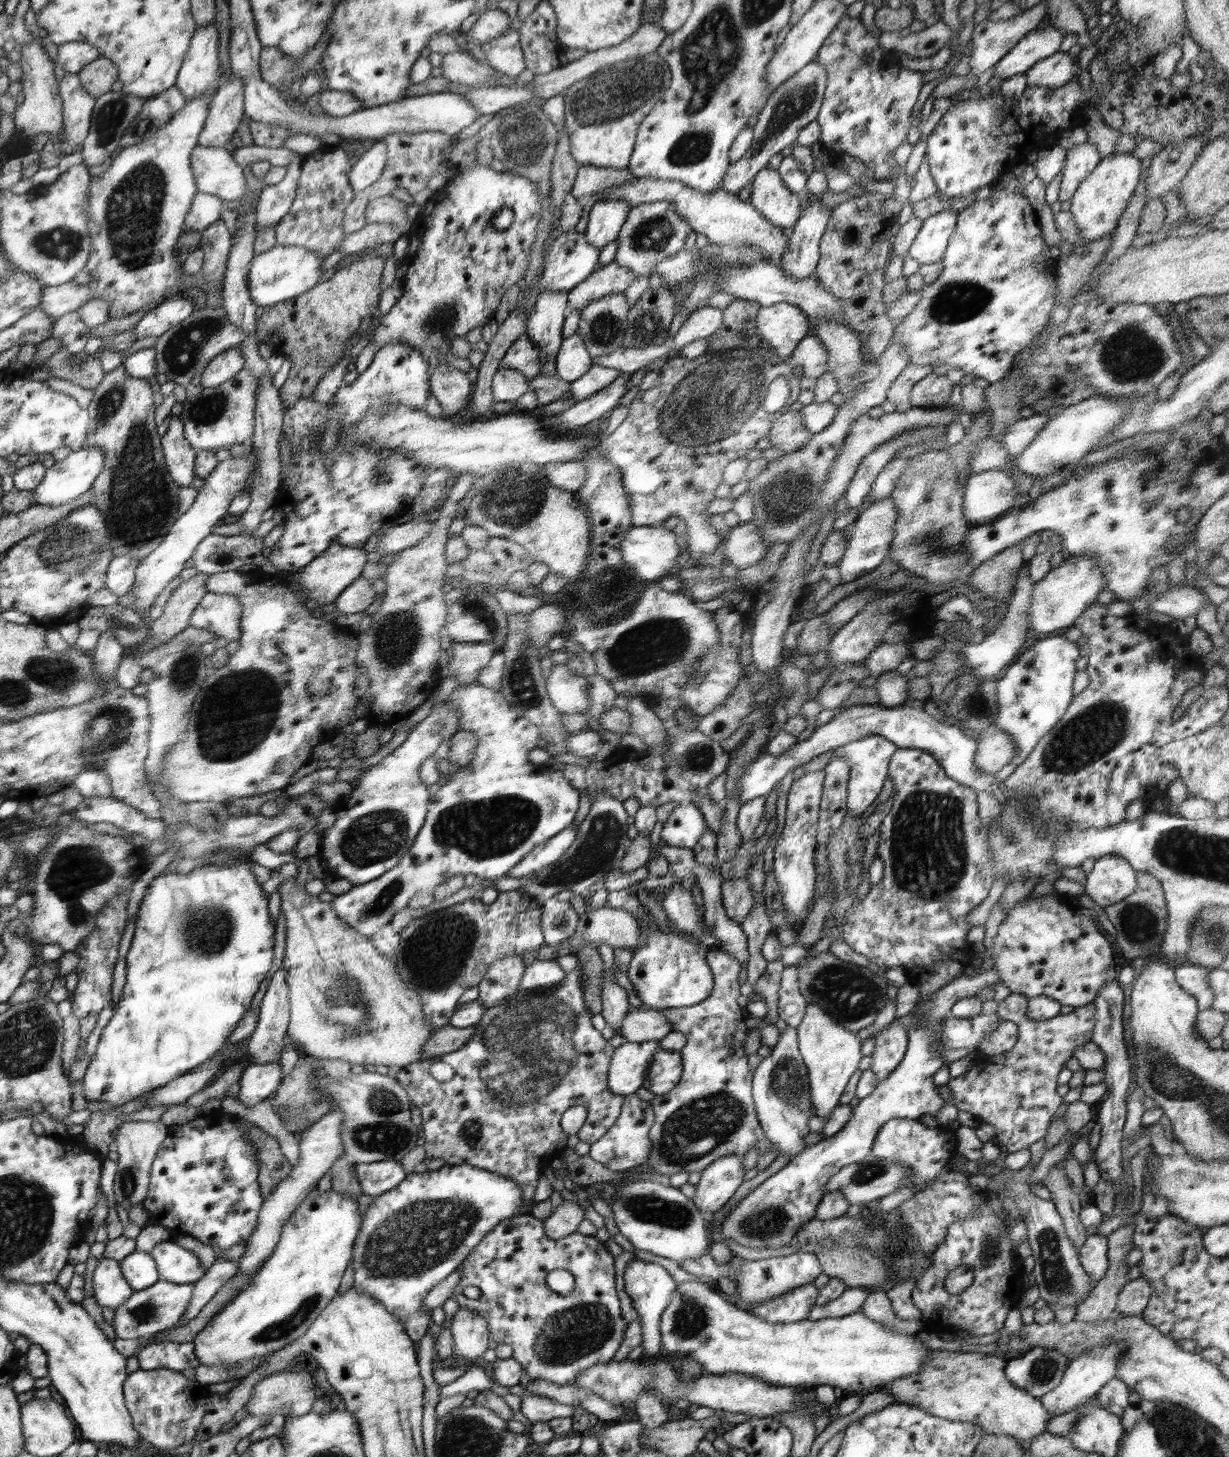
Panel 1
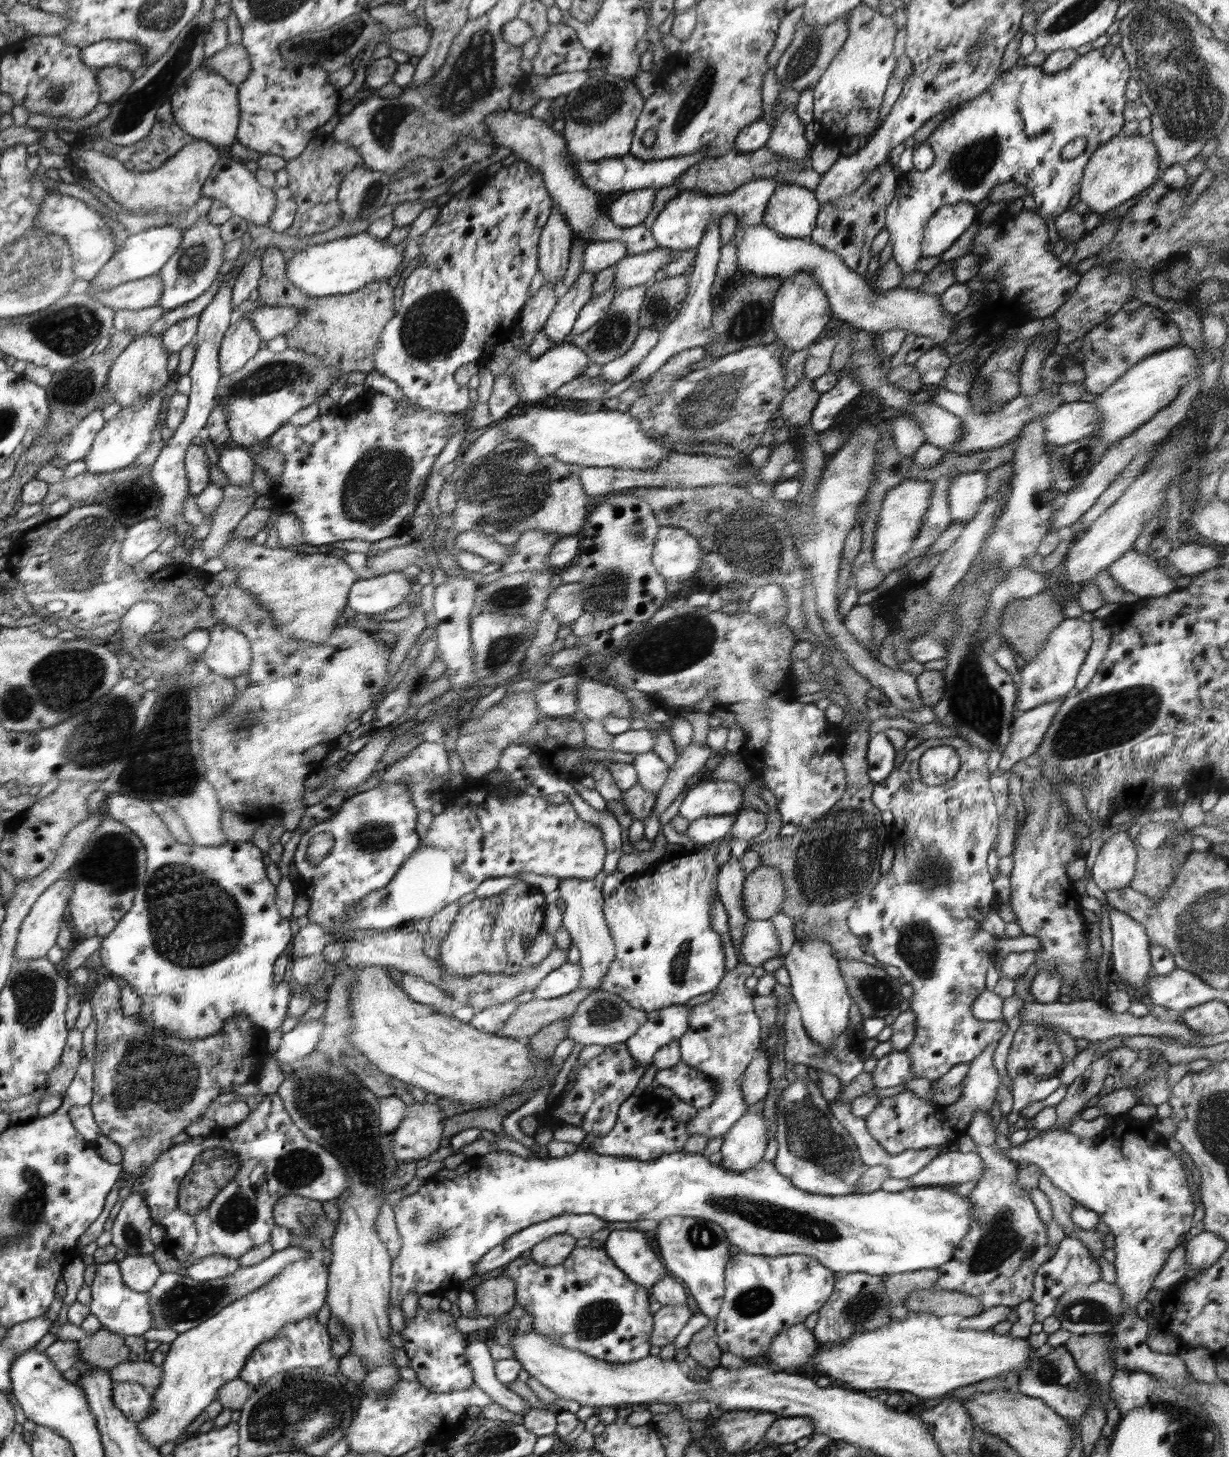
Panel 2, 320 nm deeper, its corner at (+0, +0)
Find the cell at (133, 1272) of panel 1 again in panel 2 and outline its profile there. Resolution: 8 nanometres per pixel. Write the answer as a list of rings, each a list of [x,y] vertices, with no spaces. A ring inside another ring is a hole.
[[[126,1255],[119,1264],[124,1284],[136,1292],[147,1293],[165,1271],[161,1256]]]

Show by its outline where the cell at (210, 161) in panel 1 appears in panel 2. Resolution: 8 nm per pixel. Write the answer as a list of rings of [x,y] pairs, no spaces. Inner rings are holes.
[[[219,157],[212,167],[207,182],[202,186],[202,196],[221,200],[231,210],[232,214],[241,216],[244,220],[256,226],[266,226],[271,222],[276,210],[277,198],[271,188],[264,187],[258,182],[256,173],[251,172],[244,162],[237,158]]]

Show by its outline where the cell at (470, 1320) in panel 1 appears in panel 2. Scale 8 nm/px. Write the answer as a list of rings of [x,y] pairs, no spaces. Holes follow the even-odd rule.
[[[498,1275],[482,1281],[473,1289],[479,1316],[498,1318],[516,1306],[516,1281],[508,1275]]]

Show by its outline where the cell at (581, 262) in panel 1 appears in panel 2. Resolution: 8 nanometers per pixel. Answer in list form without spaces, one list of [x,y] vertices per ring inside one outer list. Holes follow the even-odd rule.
[[[591,241],[586,245],[584,251],[582,273],[588,271],[589,273],[596,274],[600,270],[614,266],[621,258],[626,258],[628,255],[627,246],[622,241]]]

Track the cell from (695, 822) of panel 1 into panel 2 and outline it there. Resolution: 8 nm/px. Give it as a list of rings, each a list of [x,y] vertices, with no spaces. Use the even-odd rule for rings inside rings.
[[[734,813],[698,817],[698,820],[689,822],[686,835],[695,843],[708,845],[731,832],[736,817]]]

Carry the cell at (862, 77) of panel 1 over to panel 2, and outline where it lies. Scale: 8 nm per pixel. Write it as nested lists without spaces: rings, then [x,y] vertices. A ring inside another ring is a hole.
[[[866,3],[859,4],[851,10],[848,26],[849,34],[846,43],[813,88],[813,115],[816,121],[822,123],[822,130],[826,137],[861,136],[863,144],[878,126],[884,92],[897,65],[897,58],[893,52],[898,26],[890,15],[884,15],[878,8],[870,7]]]

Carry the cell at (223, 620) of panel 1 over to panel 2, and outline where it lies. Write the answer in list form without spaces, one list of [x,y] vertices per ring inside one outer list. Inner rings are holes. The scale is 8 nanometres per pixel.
[[[217,618],[209,628],[209,635],[210,642],[203,652],[203,659],[210,672],[232,680],[248,672],[254,652],[247,635]]]

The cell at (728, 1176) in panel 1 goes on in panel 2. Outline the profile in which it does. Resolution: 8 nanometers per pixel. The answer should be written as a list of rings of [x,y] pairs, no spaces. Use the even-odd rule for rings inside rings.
[[[744,1113],[723,1136],[720,1165],[744,1172],[764,1160],[769,1134],[763,1113]]]

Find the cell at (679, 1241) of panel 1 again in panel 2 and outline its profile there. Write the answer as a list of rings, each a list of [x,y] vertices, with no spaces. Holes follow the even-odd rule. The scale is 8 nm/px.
[[[671,1216],[660,1220],[655,1230],[656,1242],[668,1274],[682,1280],[696,1299],[700,1312],[715,1322],[725,1295],[725,1268],[730,1260],[731,1242],[716,1222],[690,1216]]]

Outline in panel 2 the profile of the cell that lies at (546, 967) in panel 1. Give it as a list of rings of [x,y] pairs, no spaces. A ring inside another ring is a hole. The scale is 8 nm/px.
[[[566,961],[540,981],[540,984],[533,990],[535,999],[554,999],[570,994],[580,987],[581,978],[581,964]]]

